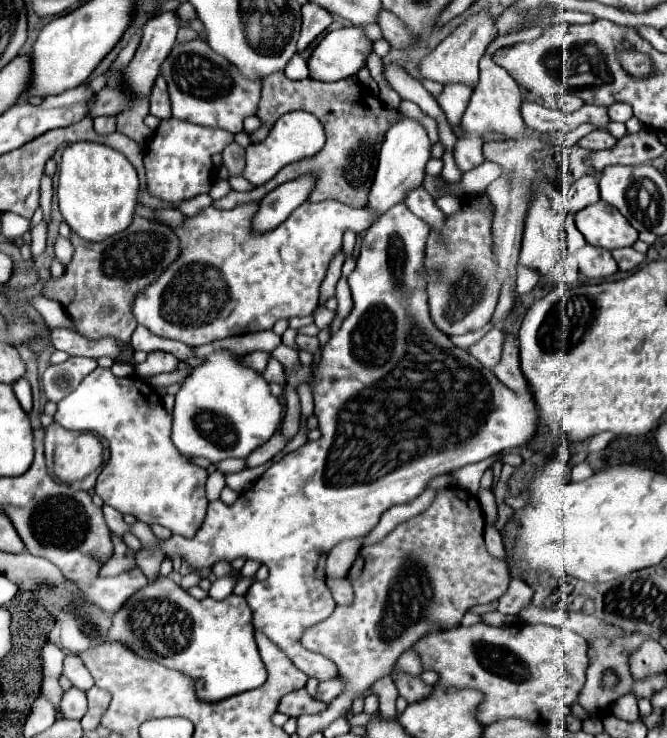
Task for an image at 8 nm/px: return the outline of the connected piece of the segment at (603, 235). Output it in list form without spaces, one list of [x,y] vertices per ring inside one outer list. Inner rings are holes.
[[[603,201],[581,209],[575,215],[575,225],[589,245],[609,251],[619,247],[631,247],[637,241],[637,231],[629,225],[629,221],[621,217],[615,207]]]

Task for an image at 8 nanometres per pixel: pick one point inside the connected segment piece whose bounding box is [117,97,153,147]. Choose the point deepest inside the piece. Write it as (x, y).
(131, 123)

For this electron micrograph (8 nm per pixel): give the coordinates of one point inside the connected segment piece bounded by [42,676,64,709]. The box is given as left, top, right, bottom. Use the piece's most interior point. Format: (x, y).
(53, 692)

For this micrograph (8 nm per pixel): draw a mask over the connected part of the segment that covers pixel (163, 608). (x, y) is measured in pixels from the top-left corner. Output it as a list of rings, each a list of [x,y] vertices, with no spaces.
[[[159,577],[157,581],[137,591],[123,605],[123,609],[113,615],[113,627],[107,633],[107,641],[123,641],[137,655],[147,657],[147,659],[157,659],[165,667],[183,671],[189,677],[199,679],[199,683],[203,685],[197,687],[197,695],[205,701],[221,701],[231,695],[261,687],[267,679],[265,665],[255,647],[255,633],[253,633],[251,617],[253,615],[251,615],[251,609],[245,597],[229,595],[223,601],[217,601],[211,597],[197,601],[187,591],[183,591],[179,585],[175,585],[169,577]]]

